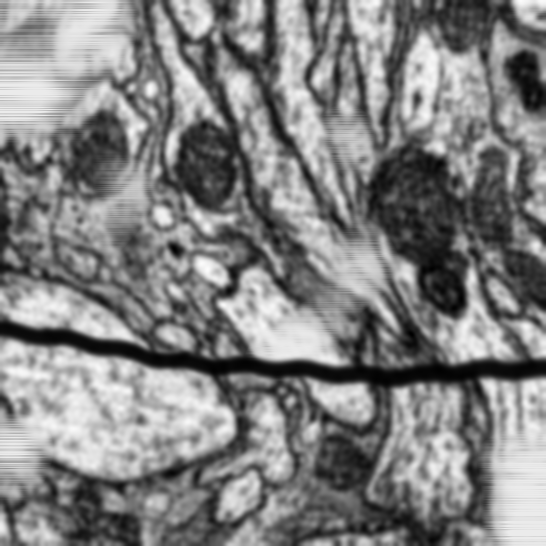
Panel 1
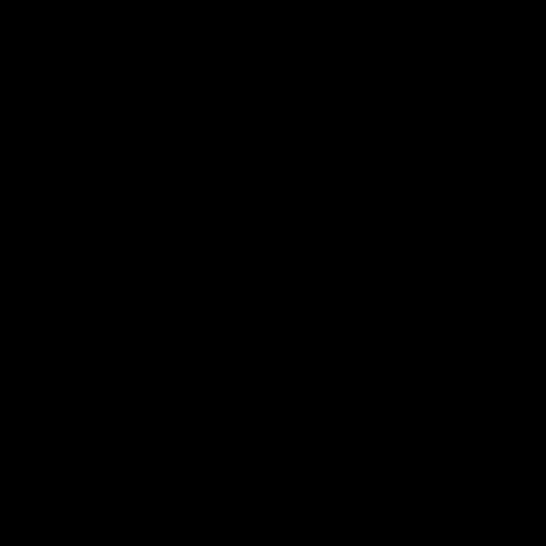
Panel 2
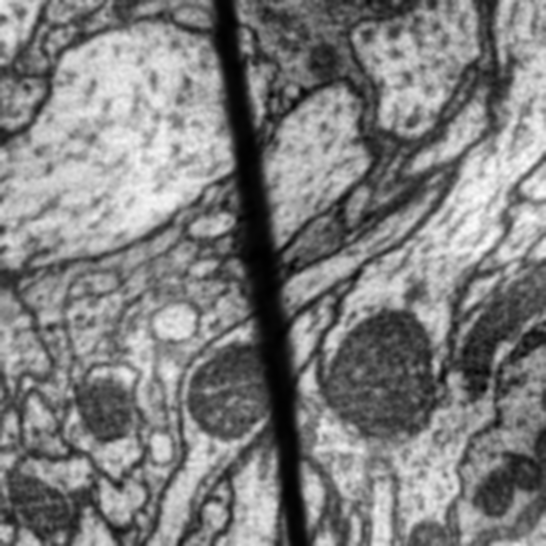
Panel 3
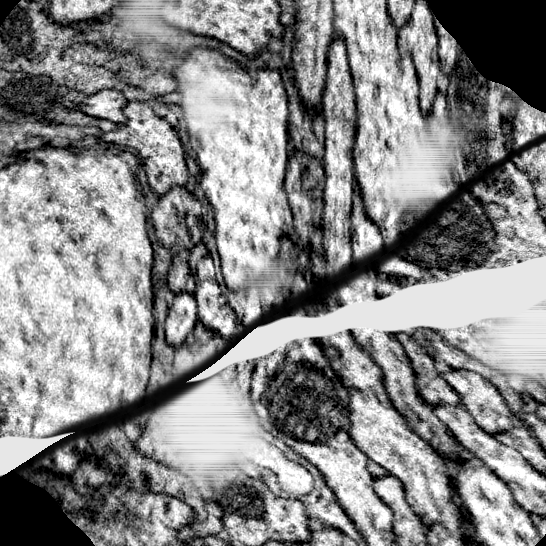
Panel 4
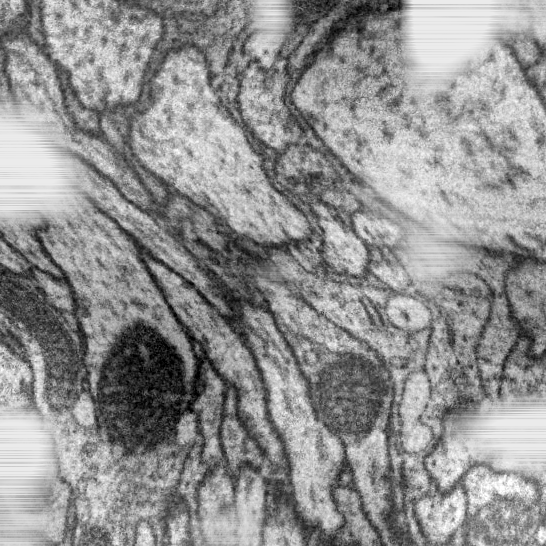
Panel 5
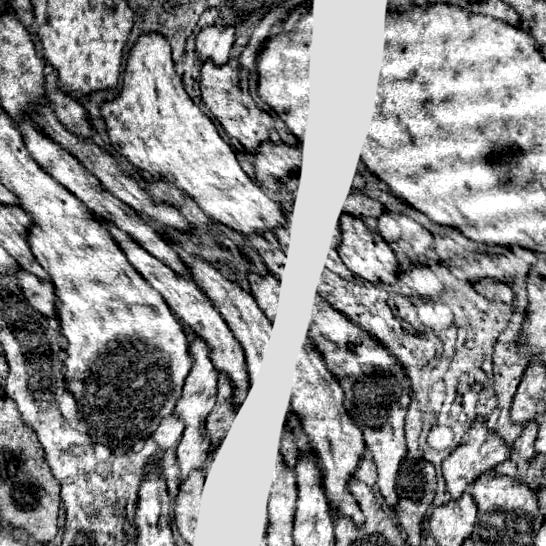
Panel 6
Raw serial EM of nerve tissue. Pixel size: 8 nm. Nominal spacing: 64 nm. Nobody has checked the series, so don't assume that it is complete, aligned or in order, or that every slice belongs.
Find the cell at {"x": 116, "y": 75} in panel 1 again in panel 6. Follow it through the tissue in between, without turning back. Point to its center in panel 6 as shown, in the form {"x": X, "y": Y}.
{"x": 448, "y": 526}

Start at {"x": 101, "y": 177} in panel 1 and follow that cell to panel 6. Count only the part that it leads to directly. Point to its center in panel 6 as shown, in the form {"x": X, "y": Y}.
{"x": 479, "y": 450}

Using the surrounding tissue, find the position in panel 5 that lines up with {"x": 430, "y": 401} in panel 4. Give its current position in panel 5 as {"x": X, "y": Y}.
{"x": 254, "y": 474}

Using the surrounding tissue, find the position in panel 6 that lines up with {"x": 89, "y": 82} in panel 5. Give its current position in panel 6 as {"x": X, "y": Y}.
{"x": 76, "y": 79}

